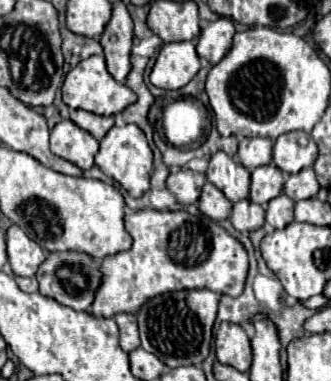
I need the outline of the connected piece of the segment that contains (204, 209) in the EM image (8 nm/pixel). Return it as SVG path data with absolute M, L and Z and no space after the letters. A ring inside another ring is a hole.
M211 183L203 185L203 191L201 191L201 197L199 197L197 205L199 205L199 211L213 221L227 219L229 209L231 209L231 201Z

